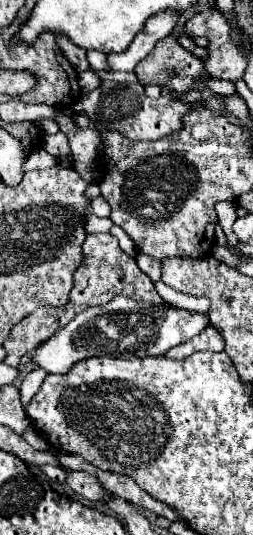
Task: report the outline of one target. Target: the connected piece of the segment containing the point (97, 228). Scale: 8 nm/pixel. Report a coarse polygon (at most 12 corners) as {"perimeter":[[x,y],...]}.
{"perimeter":[[85,215],[87,233],[103,233],[113,225],[111,219]]}

